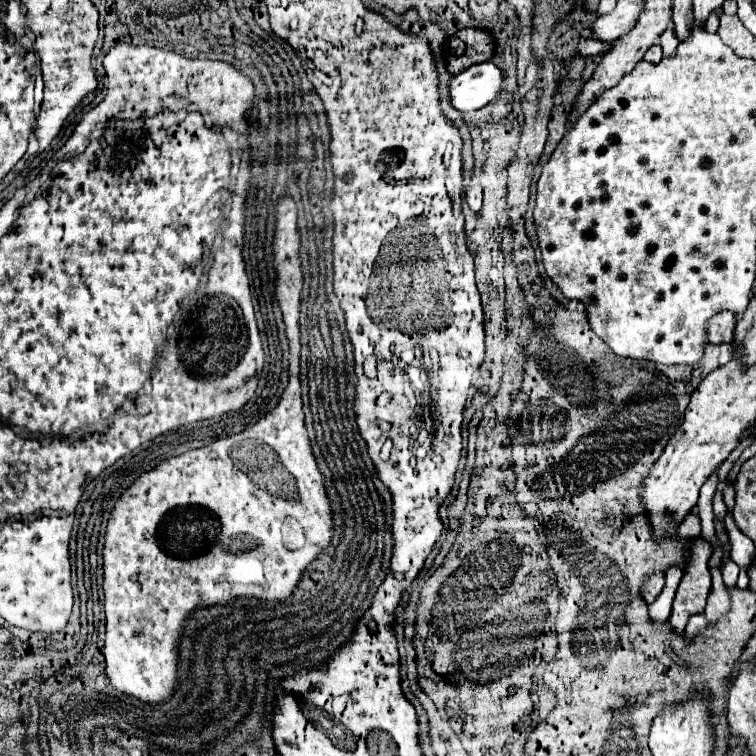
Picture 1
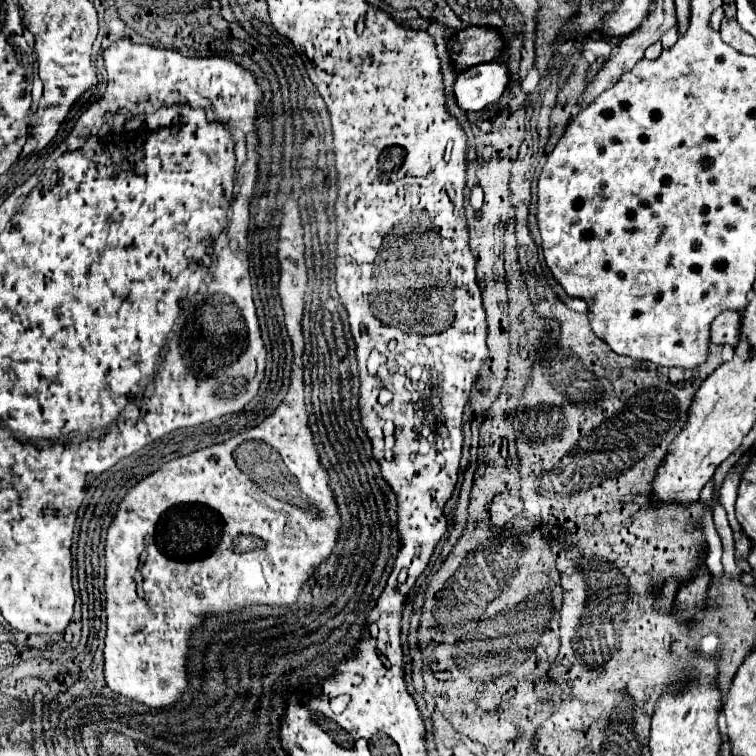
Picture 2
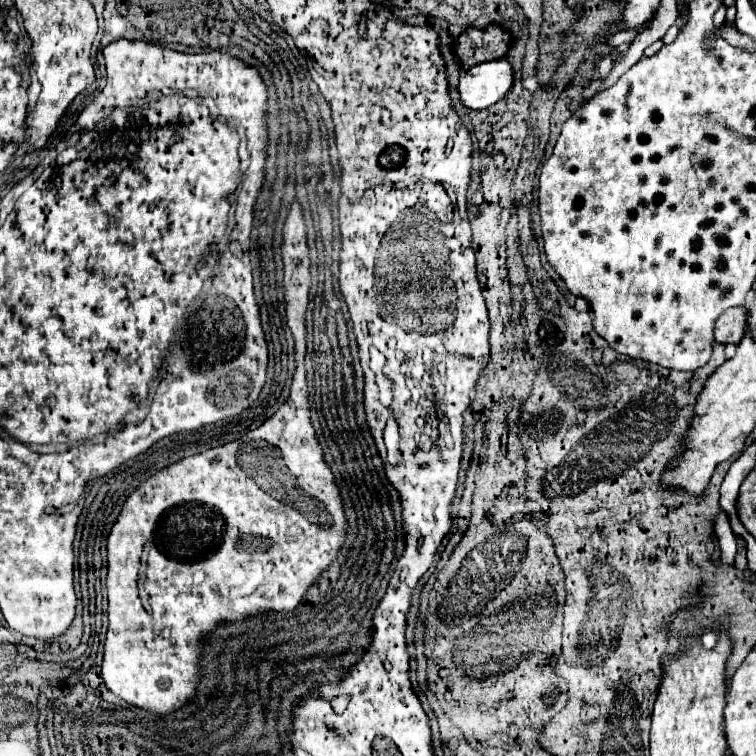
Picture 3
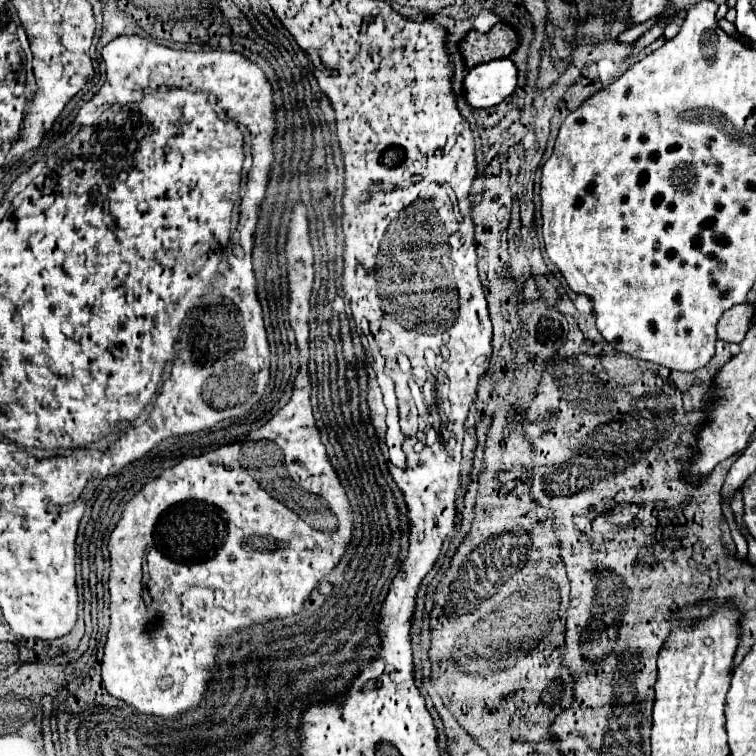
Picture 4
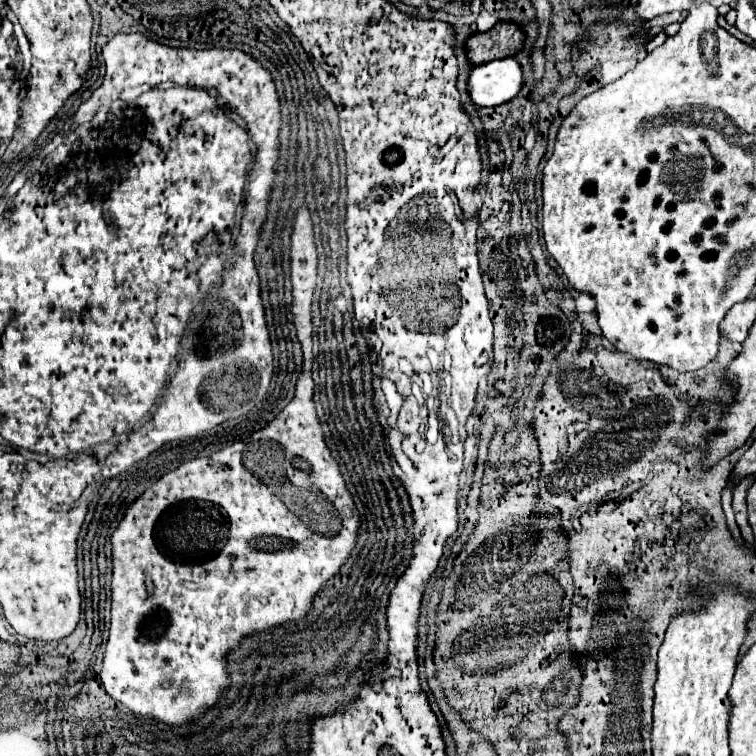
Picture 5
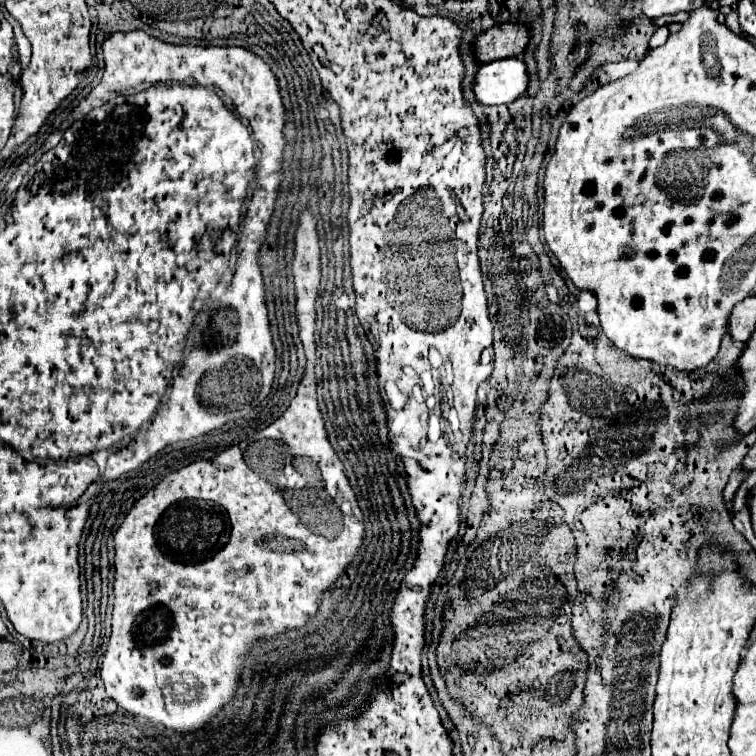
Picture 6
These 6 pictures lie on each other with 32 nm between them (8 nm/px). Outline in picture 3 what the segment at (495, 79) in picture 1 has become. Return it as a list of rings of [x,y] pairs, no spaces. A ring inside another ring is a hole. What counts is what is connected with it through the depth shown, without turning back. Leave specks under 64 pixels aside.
[[[506,58],[476,64],[460,76],[460,98],[472,110],[490,108],[514,86],[514,68]]]

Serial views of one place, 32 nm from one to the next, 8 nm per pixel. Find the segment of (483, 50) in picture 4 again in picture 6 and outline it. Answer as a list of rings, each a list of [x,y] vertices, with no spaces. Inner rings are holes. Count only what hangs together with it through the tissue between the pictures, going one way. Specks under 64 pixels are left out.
[[[498,24],[482,32],[476,42],[476,58],[480,62],[494,62],[502,58],[520,56],[530,42],[530,28],[524,24]]]

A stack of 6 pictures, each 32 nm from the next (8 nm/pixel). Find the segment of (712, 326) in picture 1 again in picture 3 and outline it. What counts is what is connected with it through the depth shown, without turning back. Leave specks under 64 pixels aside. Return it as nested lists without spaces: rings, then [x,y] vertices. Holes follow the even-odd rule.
[[[730,308],[726,310],[714,326],[714,338],[716,342],[724,344],[740,344],[744,338],[744,328],[748,324],[748,310],[746,308]]]

